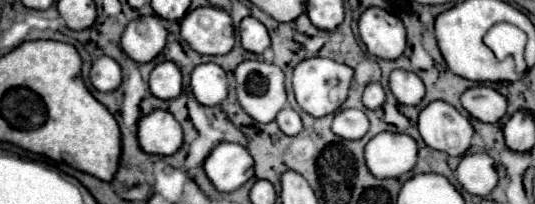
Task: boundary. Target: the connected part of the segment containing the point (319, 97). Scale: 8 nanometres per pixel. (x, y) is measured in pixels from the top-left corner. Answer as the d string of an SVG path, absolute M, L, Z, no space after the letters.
M307 58L301 64L297 64L297 68L293 72L295 98L297 98L299 106L315 118L333 114L341 108L341 104L347 98L351 76L353 76L353 70L345 64L337 64L335 60L329 60L329 58Z

